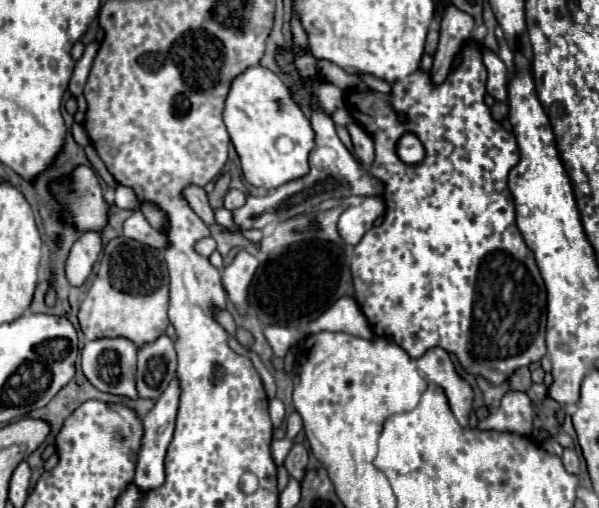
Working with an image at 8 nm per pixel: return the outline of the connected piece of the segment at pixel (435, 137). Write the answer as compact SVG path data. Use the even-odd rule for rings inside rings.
M472 39L472 43L468 47L464 47L462 51L464 51L462 63L456 69L450 71L448 79L440 87L432 87L430 75L418 69L416 73L412 73L412 75L396 81L392 85L392 93L390 95L382 95L382 93L356 93L356 91L348 91L348 95L346 95L346 107L348 107L348 111L364 127L364 131L374 139L376 161L372 163L370 173L384 183L384 203L386 203L386 215L384 215L382 225L372 227L360 239L360 243L354 247L352 281L354 281L354 297L356 297L358 305L360 305L364 317L368 319L374 335L392 339L410 357L420 357L420 355L424 355L432 347L442 347L444 351L456 355L456 359L460 361L460 367L466 373L484 377L492 385L502 385L504 381L508 381L514 375L516 369L528 367L530 363L536 363L536 361L540 361L546 355L546 343L544 343L544 333L546 333L546 287L544 287L544 281L542 281L540 271L536 267L534 255L526 247L526 243L524 243L524 239L522 239L522 235L520 235L520 231L516 227L514 197L508 191L508 173L510 173L510 169L520 159L516 137L510 131L506 131L498 121L492 119L490 109L484 103L484 95L486 95L486 67L484 67L480 51L478 51L478 41ZM396 113L406 113L408 119L410 119L410 123L408 125L398 123ZM406 129L410 129L412 133L416 133L420 137L420 141L424 143L424 149L426 149L424 161L420 165L414 165L414 167L404 165L396 157L396 141L406 133Z

